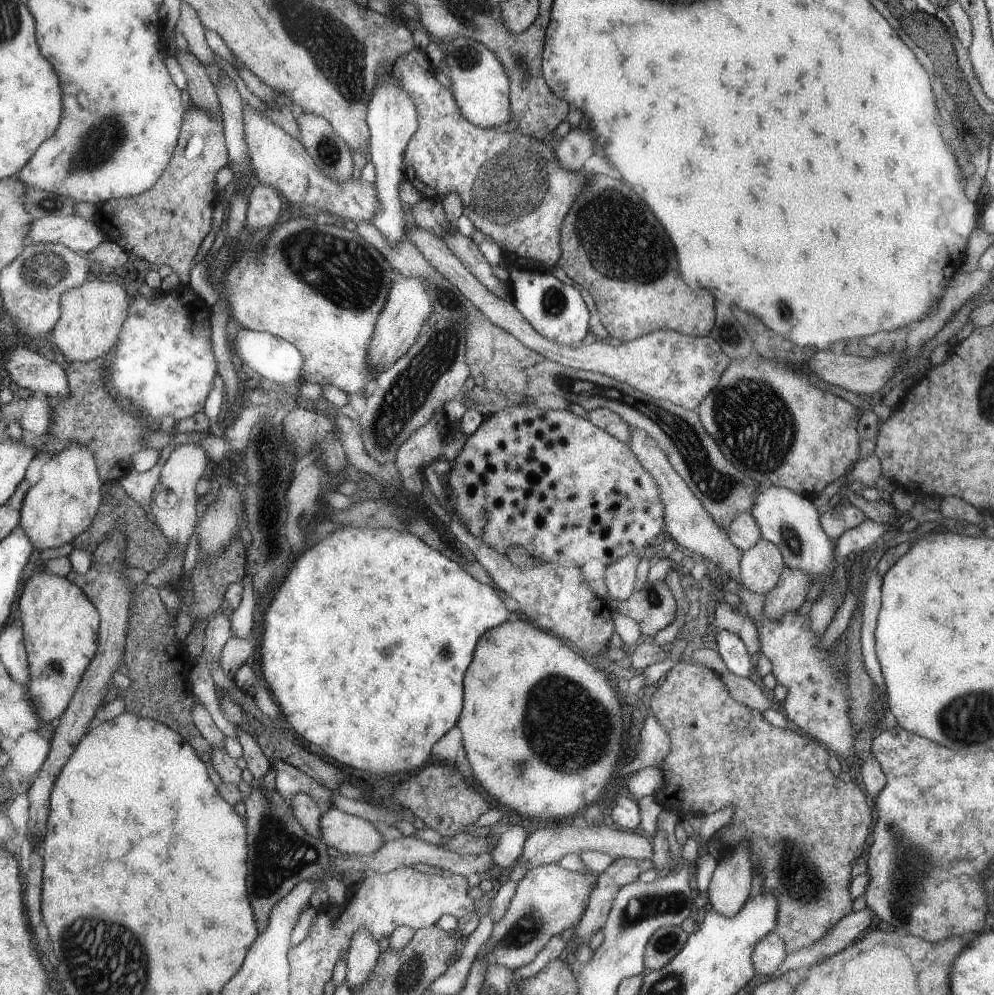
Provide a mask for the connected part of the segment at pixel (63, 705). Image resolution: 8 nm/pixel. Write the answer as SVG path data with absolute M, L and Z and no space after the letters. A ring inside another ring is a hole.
M48 570L28 580L19 608L33 678L28 697L48 725L68 710L84 675L99 654L101 612L79 584Z

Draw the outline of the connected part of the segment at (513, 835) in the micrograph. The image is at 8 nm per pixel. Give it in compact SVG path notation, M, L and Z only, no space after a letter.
M520 824L511 825L497 840L497 845L491 850L497 871L496 875L504 878L514 866L519 856L523 854L524 846L529 837L528 830Z

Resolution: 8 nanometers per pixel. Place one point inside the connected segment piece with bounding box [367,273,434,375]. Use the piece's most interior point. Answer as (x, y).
(409, 307)

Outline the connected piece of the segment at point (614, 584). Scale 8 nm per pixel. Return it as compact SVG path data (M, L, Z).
M636 551L629 552L606 567L605 581L608 596L623 601L635 591L636 567L641 560L639 555L640 553Z

